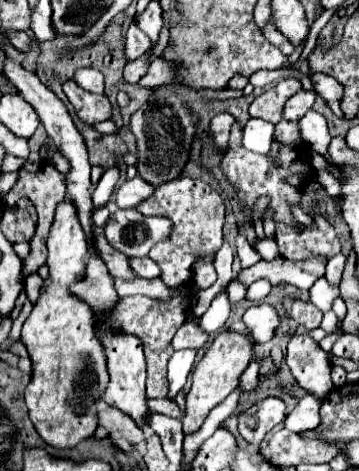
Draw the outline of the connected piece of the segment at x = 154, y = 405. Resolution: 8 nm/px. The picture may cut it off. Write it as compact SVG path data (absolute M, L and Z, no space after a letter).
M148 399L148 407L152 413L162 413L168 417L180 417L180 409L174 401L168 399Z

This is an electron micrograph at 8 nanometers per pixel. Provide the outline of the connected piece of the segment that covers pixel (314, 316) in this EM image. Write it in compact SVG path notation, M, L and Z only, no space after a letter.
M286 299L284 307L286 307L286 313L298 325L302 325L306 331L312 331L312 329L320 327L322 311L318 307L314 307L312 303L304 303L304 301L298 301L298 299Z

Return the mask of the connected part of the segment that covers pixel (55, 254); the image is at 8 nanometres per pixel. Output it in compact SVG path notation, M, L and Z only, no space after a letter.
M68 197L56 207L48 235L48 269L50 277L42 289L42 297L34 305L22 327L22 341L32 359L32 381L26 389L26 405L38 435L56 449L72 449L92 437L98 427L96 401L102 397L108 371L100 341L94 335L94 315L88 303L68 293L68 287L86 271L84 257L88 241L76 221L76 209Z

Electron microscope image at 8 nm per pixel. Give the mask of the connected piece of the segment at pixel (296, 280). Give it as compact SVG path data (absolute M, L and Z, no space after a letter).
M310 257L304 261L288 261L288 259L274 259L274 261L260 261L248 269L244 269L238 277L244 285L254 283L256 279L268 279L272 285L290 283L298 289L310 289L316 279L324 277L326 273L326 257Z

